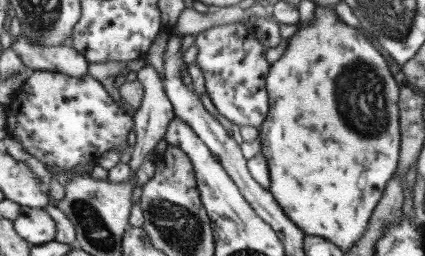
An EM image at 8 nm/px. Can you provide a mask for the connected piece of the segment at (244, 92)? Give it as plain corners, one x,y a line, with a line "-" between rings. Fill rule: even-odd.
236,22
217,25
195,36
196,63
204,78
204,90
217,112
239,126
256,129
269,112
265,77
269,63
263,57
267,46
261,44
248,24

